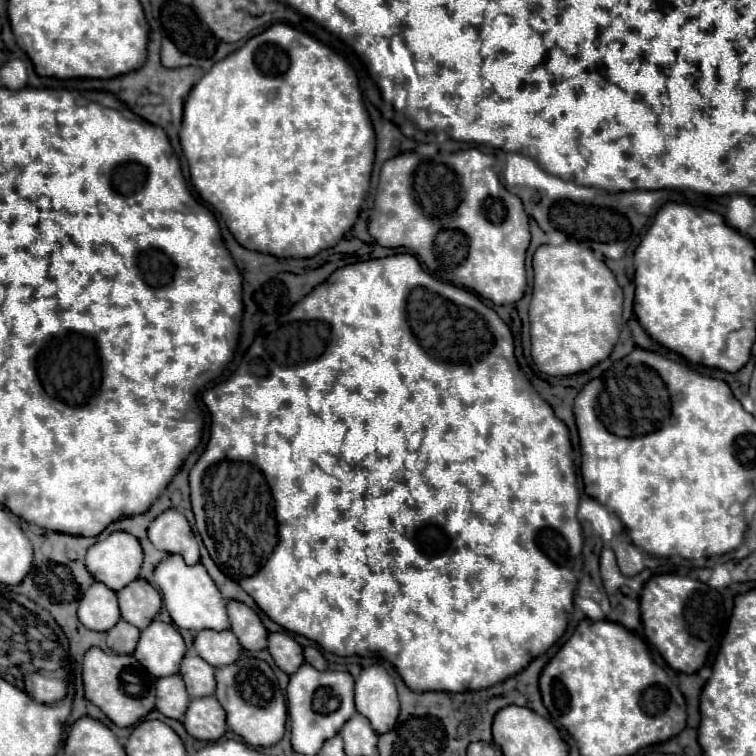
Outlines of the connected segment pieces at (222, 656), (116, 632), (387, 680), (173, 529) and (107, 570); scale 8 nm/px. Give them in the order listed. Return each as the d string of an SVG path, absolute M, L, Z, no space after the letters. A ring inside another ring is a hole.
M211 629L199 631L195 635L193 647L195 647L197 655L203 657L213 667L231 665L237 661L239 653L241 653L241 645L229 629L225 629L225 631L211 631Z
M123 619L107 631L107 647L117 655L131 655L137 647L137 639L139 639L139 629L135 629L131 623Z
M371 665L355 681L355 707L369 719L375 733L383 735L393 729L399 715L399 701L393 677L383 665Z
M167 509L149 525L149 541L155 545L155 549L167 551L167 553L179 553L187 565L199 563L199 545L197 539L187 523L187 519L175 511Z
M111 533L89 547L85 565L89 573L105 583L109 589L119 591L139 577L143 551L131 533Z

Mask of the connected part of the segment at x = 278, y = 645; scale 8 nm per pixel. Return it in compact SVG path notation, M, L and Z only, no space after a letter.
M271 633L269 635L269 653L275 661L275 665L285 671L287 675L295 673L299 665L303 665L303 649L301 645L287 633Z

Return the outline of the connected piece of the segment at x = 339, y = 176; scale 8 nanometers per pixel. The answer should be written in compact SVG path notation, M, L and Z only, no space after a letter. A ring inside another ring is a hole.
M275 23L263 33L251 37L239 51L231 53L219 65L213 65L209 73L205 73L199 83L191 89L187 101L185 101L185 111L183 111L183 127L179 133L183 153L189 161L191 167L191 181L197 193L201 195L203 201L207 201L211 207L215 207L225 225L229 227L231 235L237 239L239 245L251 251L259 251L265 255L275 255L279 259L289 259L289 257L313 257L323 249L333 247L355 223L361 203L365 199L365 193L369 191L369 179L371 179L371 169L375 158L375 133L371 119L367 125L367 109L361 99L359 91L359 81L355 71L349 67L349 63L331 51L327 45L319 43L317 39L293 29L287 23Z

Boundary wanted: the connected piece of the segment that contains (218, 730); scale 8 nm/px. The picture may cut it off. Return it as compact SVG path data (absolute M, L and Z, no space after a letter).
M209 695L201 699L191 699L189 709L185 713L183 721L189 735L201 741L217 741L225 735L225 709L219 705L219 701Z

